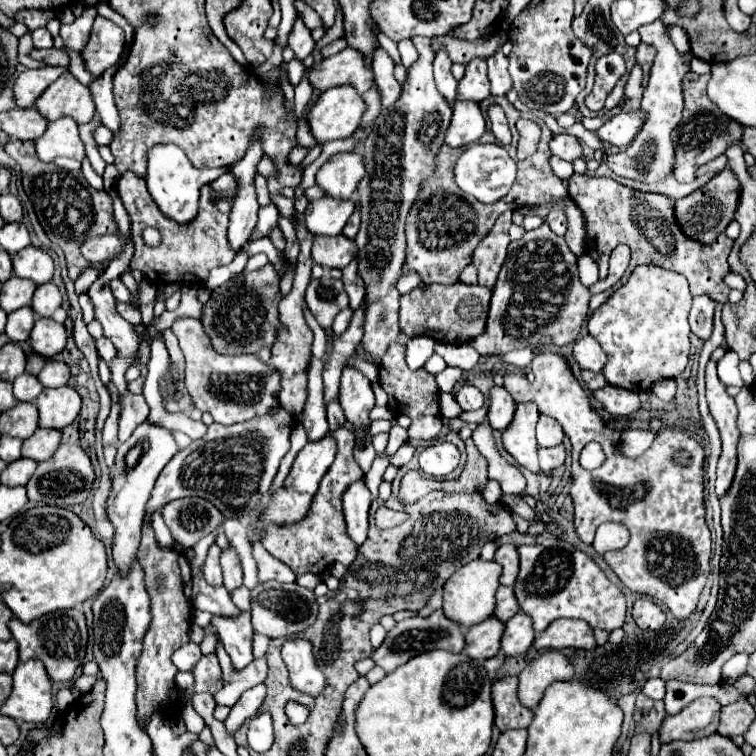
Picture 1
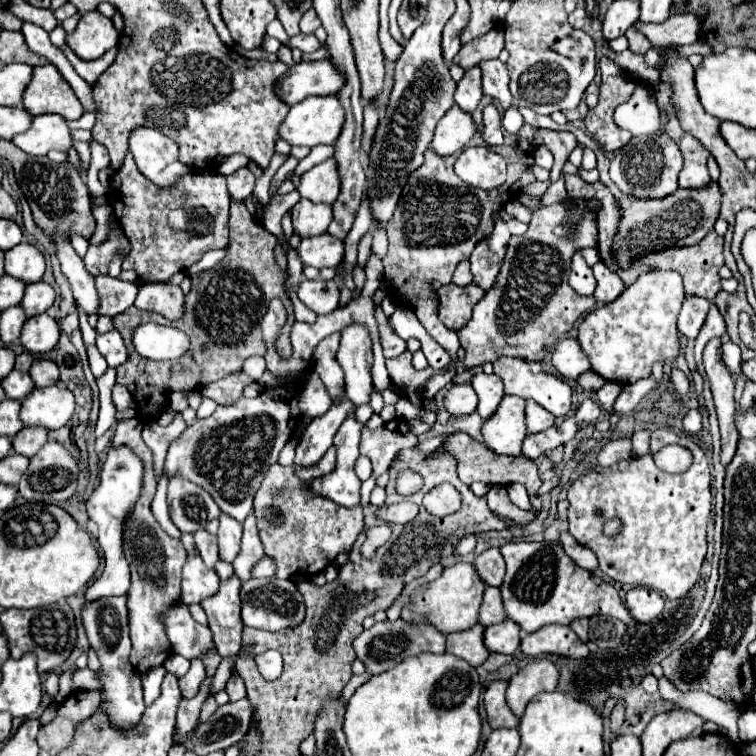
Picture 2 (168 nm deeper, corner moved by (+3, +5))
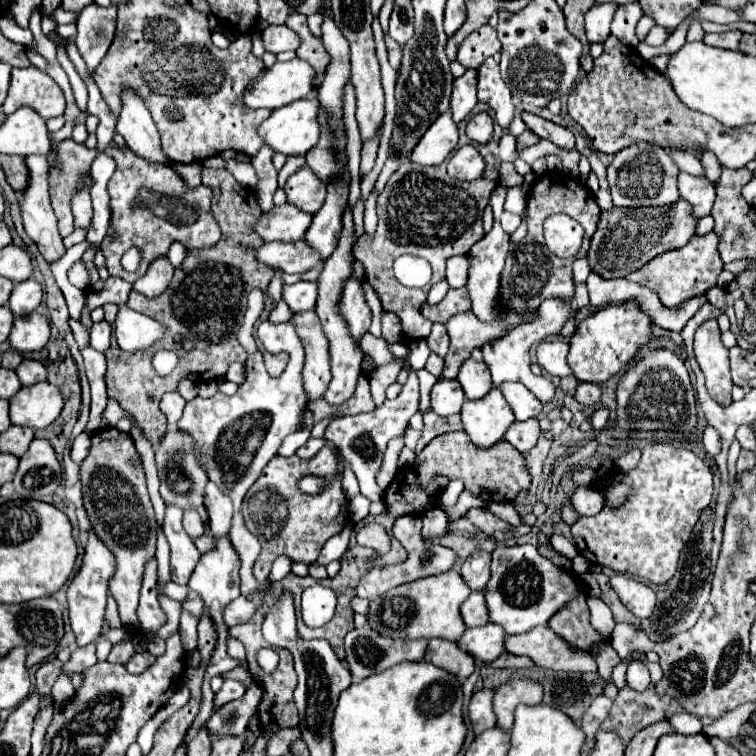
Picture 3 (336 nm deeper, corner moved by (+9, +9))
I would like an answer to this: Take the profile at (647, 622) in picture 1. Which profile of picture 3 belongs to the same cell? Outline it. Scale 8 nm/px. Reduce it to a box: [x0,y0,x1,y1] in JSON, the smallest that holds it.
[610,574,657,620]

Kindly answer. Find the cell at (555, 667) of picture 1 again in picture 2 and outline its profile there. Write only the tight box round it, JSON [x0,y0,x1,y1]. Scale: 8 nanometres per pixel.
[506,658,560,718]

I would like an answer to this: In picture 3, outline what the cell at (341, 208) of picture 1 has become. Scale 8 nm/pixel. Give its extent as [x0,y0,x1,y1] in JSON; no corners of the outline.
[256,204,312,242]

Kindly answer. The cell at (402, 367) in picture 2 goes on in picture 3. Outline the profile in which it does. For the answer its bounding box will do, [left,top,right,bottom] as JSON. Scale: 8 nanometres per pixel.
[426,354,444,378]

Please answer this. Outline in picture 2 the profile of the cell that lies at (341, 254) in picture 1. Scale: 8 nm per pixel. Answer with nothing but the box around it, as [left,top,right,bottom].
[294,234,344,268]

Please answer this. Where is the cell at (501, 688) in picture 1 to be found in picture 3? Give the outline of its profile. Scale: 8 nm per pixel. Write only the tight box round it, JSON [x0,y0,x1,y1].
[468,688,498,734]

